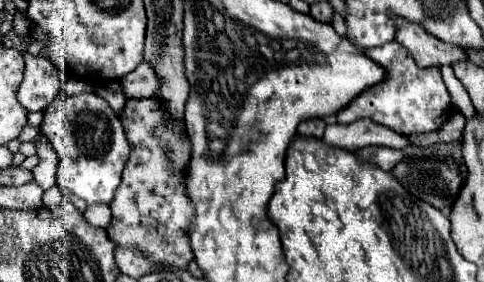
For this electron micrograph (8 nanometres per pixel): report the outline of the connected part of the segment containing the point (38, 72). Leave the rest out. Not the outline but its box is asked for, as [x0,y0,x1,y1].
[16,53,60,111]

